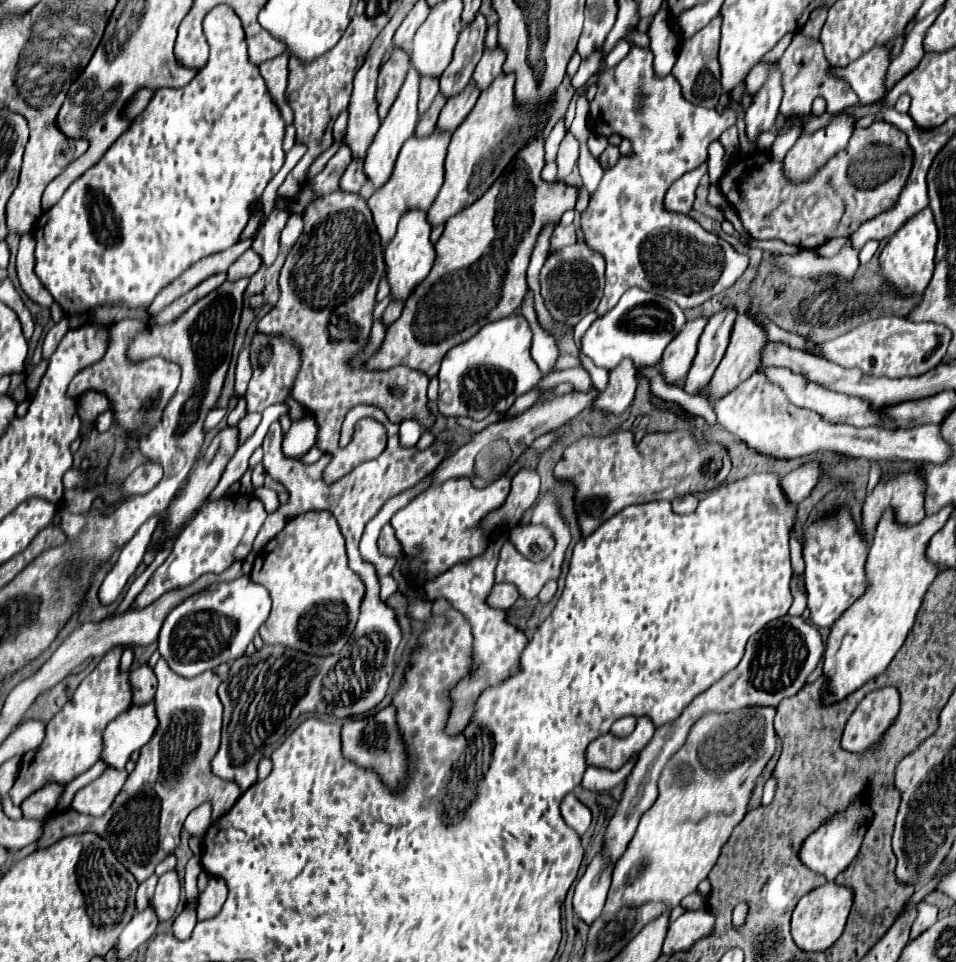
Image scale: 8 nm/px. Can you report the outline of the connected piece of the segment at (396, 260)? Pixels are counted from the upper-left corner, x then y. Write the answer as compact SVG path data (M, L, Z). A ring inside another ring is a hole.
M407 211L399 219L397 233L385 249L385 265L387 265L387 281L391 285L393 301L407 301L409 293L429 275L435 261L435 247L431 243L431 225L427 221L425 211Z

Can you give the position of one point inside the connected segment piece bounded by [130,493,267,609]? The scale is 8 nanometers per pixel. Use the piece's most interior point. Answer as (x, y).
(222, 532)

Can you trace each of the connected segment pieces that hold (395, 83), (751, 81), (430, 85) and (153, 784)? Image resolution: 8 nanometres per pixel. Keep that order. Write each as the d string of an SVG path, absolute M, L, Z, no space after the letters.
M395 49L391 59L381 67L379 83L377 83L377 103L379 103L381 121L385 119L389 107L393 105L393 99L397 97L397 91L405 81L407 69L409 69L409 55L403 49Z
M761 63L761 65L755 65L749 75L745 77L745 85L747 85L747 91L753 93L757 91L757 87L761 87L761 83L765 83L765 75L769 73L769 67L773 67L773 63Z
M421 77L421 93L419 93L419 117L431 107L435 95L439 93L439 81L437 79L423 79Z
M159 659L153 671L155 671L157 683L159 683L157 695L155 695L159 727L157 727L153 739L143 747L143 753L139 755L139 761L137 761L133 773L127 777L127 783L123 785L121 795L117 795L113 807L103 817L89 817L89 815L81 815L81 813L69 809L65 813L53 817L51 821L47 821L43 837L39 839L39 847L45 849L45 847L53 845L57 839L93 831L111 845L117 859L135 875L135 879L139 883L143 883L147 877L151 877L155 871L155 865L161 863L167 855L171 855L179 847L181 827L183 827L187 815L195 807L199 807L203 801L211 801L213 803L213 819L217 821L241 797L241 789L237 787L237 783L219 779L211 771L211 759L219 751L219 739L221 739L223 707L221 707L221 701L217 699L217 687L219 687L221 679L213 671L207 671L201 677L185 679L185 677L173 673L169 669L169 665L165 663L165 659Z

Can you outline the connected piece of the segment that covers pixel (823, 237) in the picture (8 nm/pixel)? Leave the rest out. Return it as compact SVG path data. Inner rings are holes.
M877 121L867 129L855 129L849 145L803 183L787 179L781 161L773 161L767 153L757 151L735 157L719 179L719 189L727 203L737 211L749 237L757 241L775 237L799 249L815 249L833 237L849 237L865 221L893 209L907 183L911 167L913 149L909 147L907 137L903 137L891 123ZM893 155L897 155L897 159L891 159ZM833 193L837 193L845 205L835 227L833 223L823 223L821 207L815 207L819 199L829 199Z

